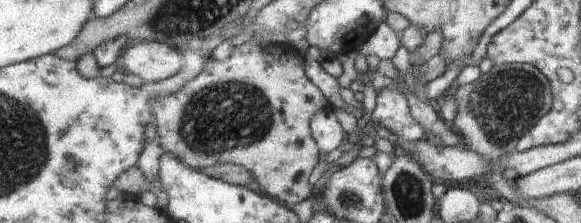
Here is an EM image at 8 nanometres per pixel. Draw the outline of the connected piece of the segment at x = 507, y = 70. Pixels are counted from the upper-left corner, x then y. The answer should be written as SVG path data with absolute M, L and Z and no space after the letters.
M512 63L512 64L501 64L493 65L487 73L482 73L480 76L473 82L468 83L467 85L460 85L456 87L455 90L455 99L459 104L459 111L456 120L452 123L452 126L456 129L456 132L460 134L465 140L465 143L471 151L480 153L480 156L483 156L489 163L500 163L501 159L505 156L511 154L511 149L513 149L517 142L532 130L546 114L550 112L550 109L553 107L553 90L551 88L551 80L542 72L537 66L526 63Z

